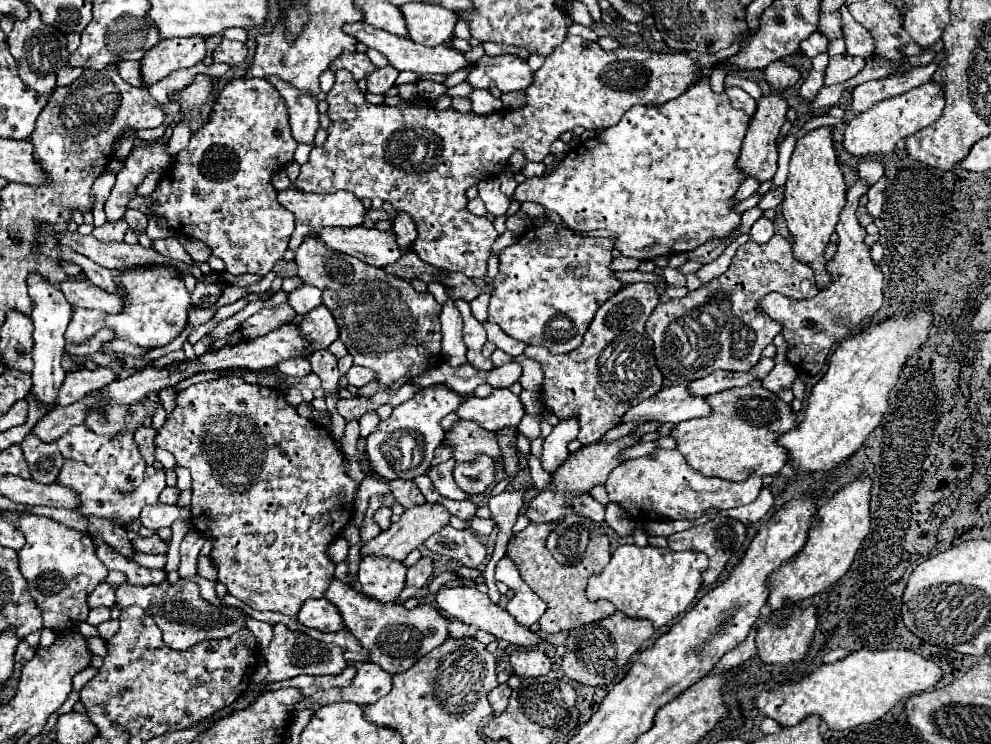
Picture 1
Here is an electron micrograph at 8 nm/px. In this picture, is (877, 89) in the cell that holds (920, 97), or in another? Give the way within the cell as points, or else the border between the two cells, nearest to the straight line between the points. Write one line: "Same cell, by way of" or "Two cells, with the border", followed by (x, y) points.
Two cells, with the border (856, 114), (866, 112), (866, 110), (869, 110), (882, 100), (900, 96), (900, 94), (905, 94), (907, 91), (922, 86), (922, 84), (933, 81)

